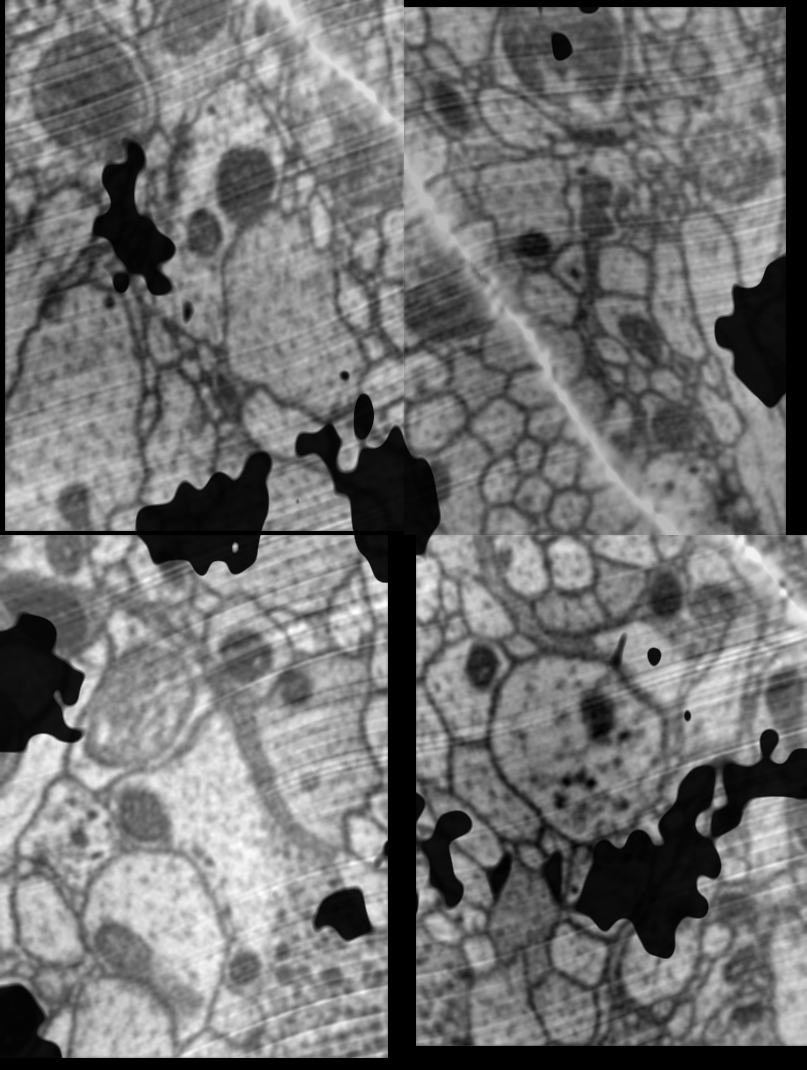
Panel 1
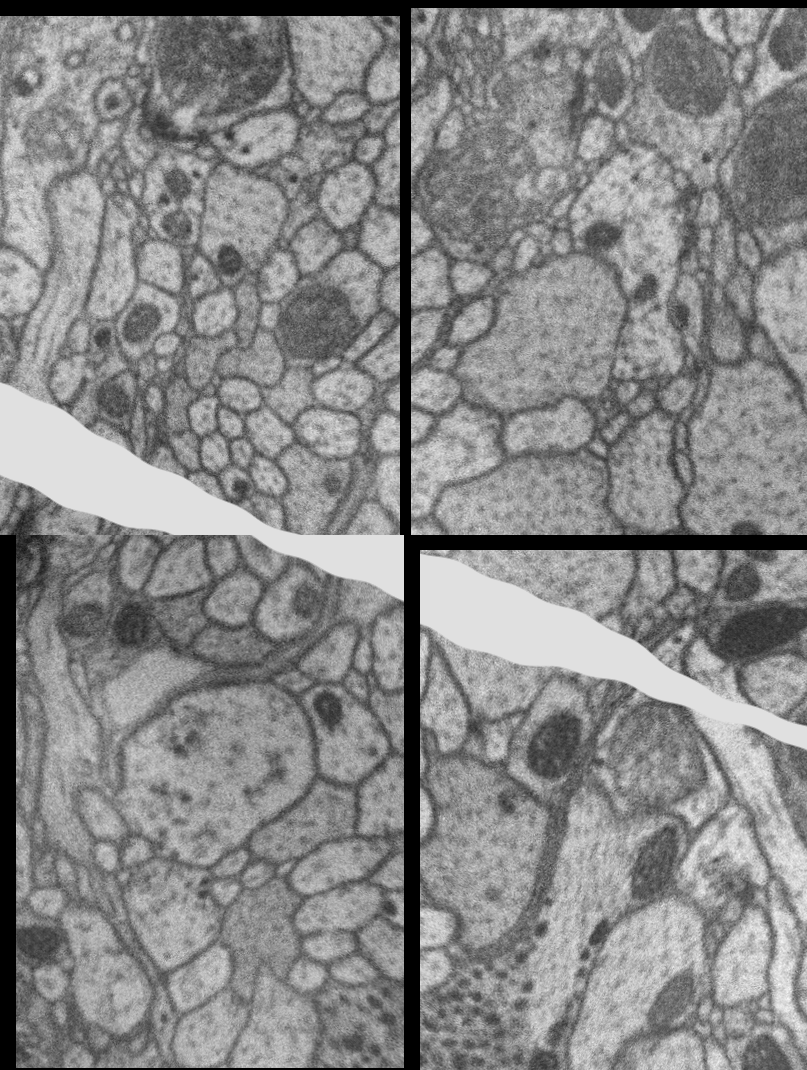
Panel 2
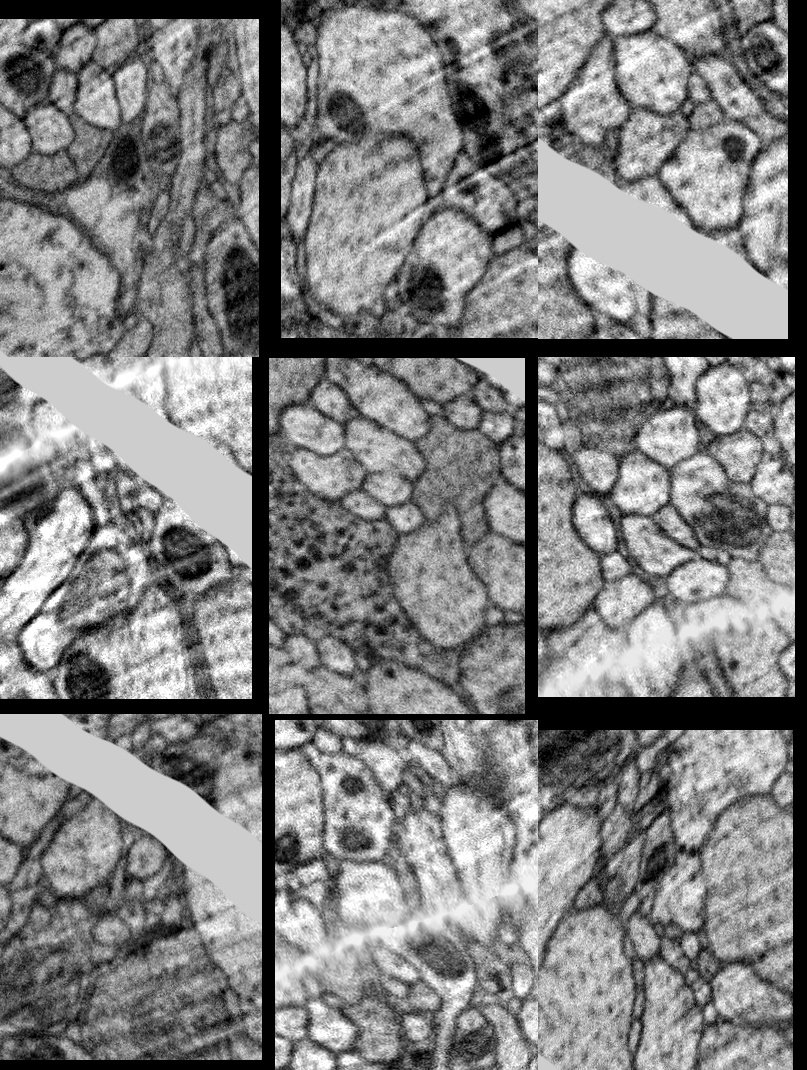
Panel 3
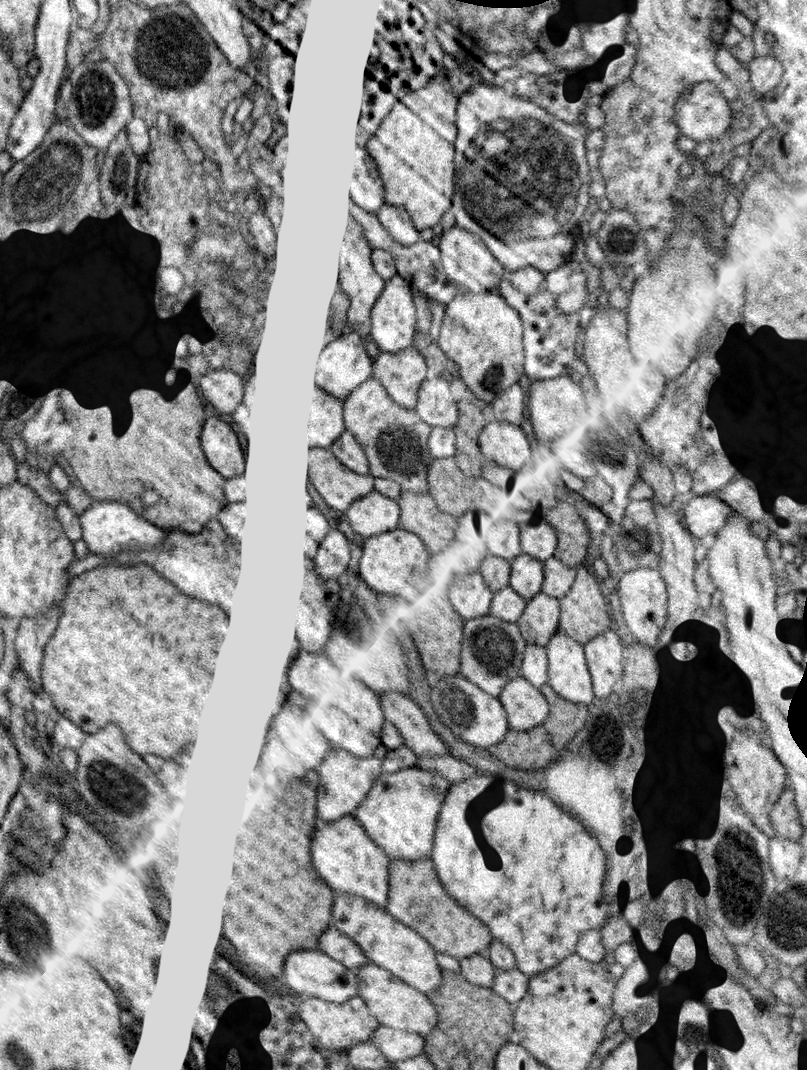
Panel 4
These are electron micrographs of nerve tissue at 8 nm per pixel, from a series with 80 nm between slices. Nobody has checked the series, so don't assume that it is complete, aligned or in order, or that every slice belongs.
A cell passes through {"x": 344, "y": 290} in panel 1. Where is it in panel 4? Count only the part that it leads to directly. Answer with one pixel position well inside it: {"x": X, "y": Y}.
{"x": 220, "y": 444}

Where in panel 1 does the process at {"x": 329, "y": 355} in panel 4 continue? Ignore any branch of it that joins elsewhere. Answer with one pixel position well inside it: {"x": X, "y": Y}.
{"x": 407, "y": 194}

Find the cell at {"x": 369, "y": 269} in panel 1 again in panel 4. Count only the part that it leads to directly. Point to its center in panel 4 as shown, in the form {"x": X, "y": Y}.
{"x": 225, "y": 390}

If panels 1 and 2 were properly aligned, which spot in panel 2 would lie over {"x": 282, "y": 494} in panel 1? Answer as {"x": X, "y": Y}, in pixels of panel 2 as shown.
{"x": 541, "y": 499}

